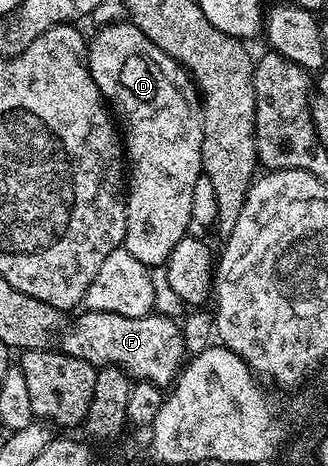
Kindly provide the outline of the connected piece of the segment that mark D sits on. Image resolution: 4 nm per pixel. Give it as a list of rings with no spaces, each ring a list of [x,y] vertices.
[[[131,21],[112,23],[99,28],[95,33],[97,35],[93,39],[91,36],[88,43],[86,62],[101,95],[118,116],[118,123],[122,128],[122,143],[126,148],[126,167],[130,172],[126,183],[128,228],[124,234],[123,247],[131,255],[138,257],[138,261],[153,269],[167,264],[170,253],[174,253],[174,245],[178,245],[178,241],[188,235],[194,185],[202,174],[201,96],[187,68],[169,57],[158,45],[154,45]]]

